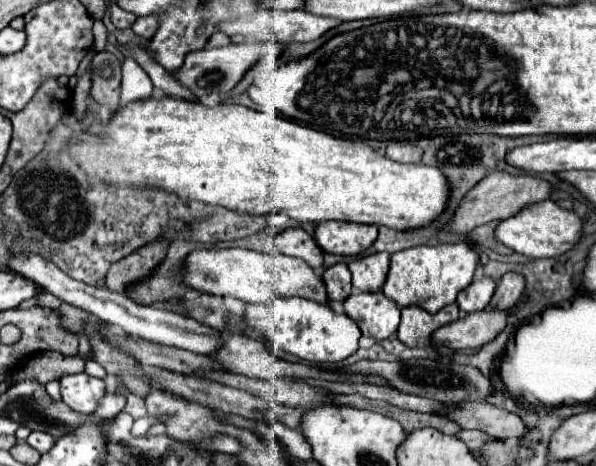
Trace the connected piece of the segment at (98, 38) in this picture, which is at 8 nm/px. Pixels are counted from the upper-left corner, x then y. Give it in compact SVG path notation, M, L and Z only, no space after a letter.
M94 20L93 35L97 51L103 51L107 43L108 32L101 20Z

